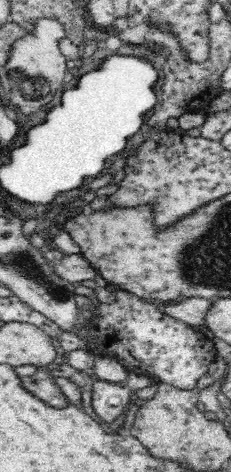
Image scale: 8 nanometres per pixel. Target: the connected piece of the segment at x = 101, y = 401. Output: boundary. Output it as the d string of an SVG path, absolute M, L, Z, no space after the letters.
M132 374L126 384L113 383L101 377L92 384L92 406L100 419L116 425L131 402L134 390L158 384L148 375Z

